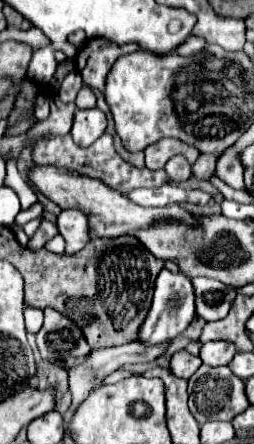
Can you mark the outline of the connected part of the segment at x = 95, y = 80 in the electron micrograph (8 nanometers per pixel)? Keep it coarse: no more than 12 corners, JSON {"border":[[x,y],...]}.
{"border":[[90,39],[76,55],[86,85],[102,91],[106,73],[136,43]]}

